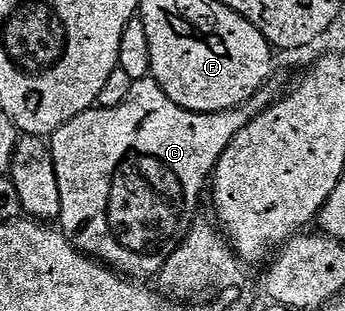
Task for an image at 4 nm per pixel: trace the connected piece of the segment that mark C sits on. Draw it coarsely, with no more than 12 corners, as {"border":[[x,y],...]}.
{"border":[[151,77],[53,132],[59,229],[160,276],[227,145],[277,102],[175,105]]}

